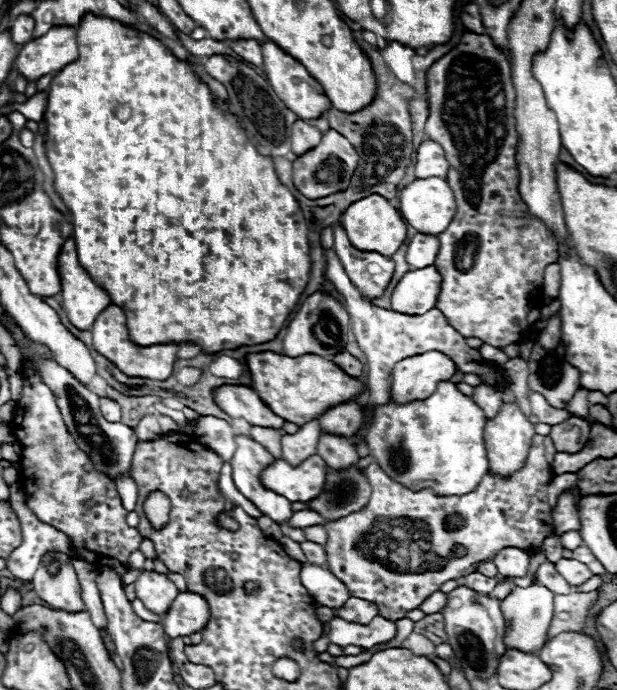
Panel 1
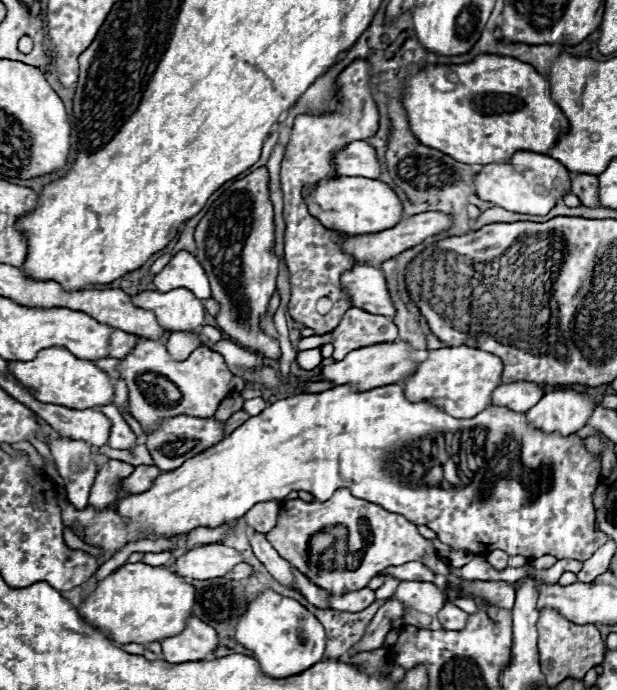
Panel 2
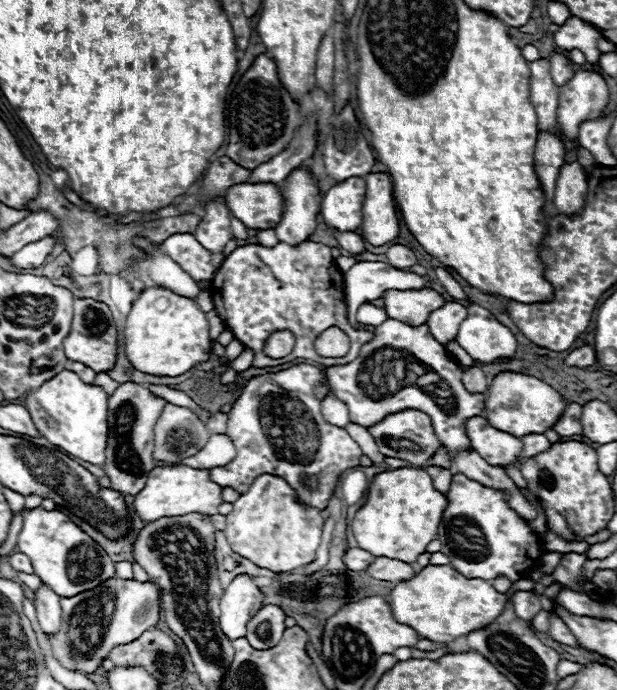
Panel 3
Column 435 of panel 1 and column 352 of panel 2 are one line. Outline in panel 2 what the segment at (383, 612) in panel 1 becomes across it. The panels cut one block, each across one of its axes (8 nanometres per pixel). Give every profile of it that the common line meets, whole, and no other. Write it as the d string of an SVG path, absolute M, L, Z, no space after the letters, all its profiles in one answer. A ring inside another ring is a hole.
M340 488L326 502L284 500L280 504L276 526L264 536L284 560L294 564L296 570L308 576L312 584L328 590L332 596L344 596L348 592L362 590L374 576L378 576L388 566L400 566L418 560L426 564L432 572L444 574L448 584L462 588L462 596L488 600L490 604L508 610L514 606L514 588L508 582L478 582L450 574L448 562L442 562L436 548L432 548L430 540L418 534L412 522L408 522L400 514L386 512L376 504L352 496L348 488ZM334 524L344 524L346 538L330 538L330 534L324 532L326 526Z

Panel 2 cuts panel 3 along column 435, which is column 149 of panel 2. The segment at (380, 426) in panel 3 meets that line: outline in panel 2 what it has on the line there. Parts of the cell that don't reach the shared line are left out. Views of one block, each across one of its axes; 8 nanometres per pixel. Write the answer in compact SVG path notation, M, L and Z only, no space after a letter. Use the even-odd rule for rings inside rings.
M172 416L164 418L156 430L148 434L146 448L150 456L154 458L154 466L158 466L162 472L170 468L178 468L182 462L186 462L190 456L196 456L198 452L204 452L206 448L214 446L218 440L224 438L222 424L216 422L216 418L196 418L196 416Z

